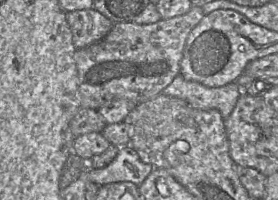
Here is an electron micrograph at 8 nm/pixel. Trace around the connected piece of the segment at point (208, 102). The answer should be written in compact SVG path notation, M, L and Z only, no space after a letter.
M178 75L161 94L182 99L196 109L216 109L227 119L242 93L243 89L237 82L220 87L208 87Z

